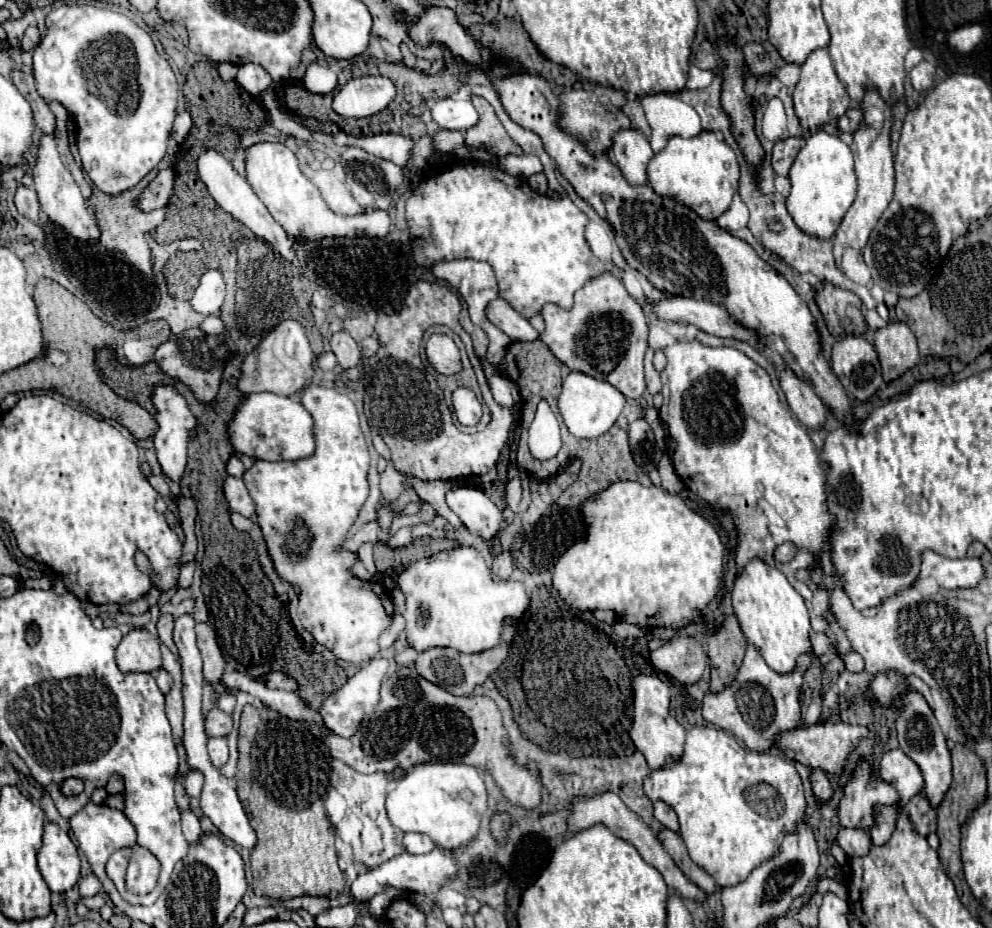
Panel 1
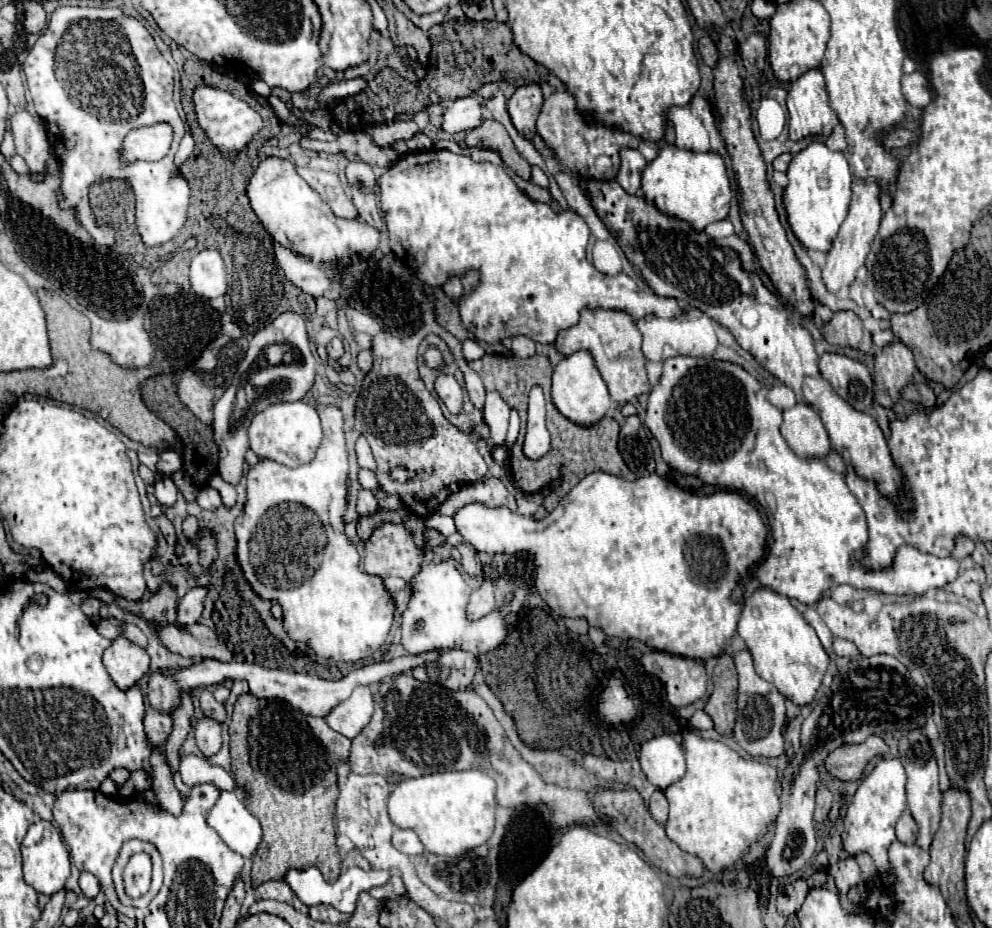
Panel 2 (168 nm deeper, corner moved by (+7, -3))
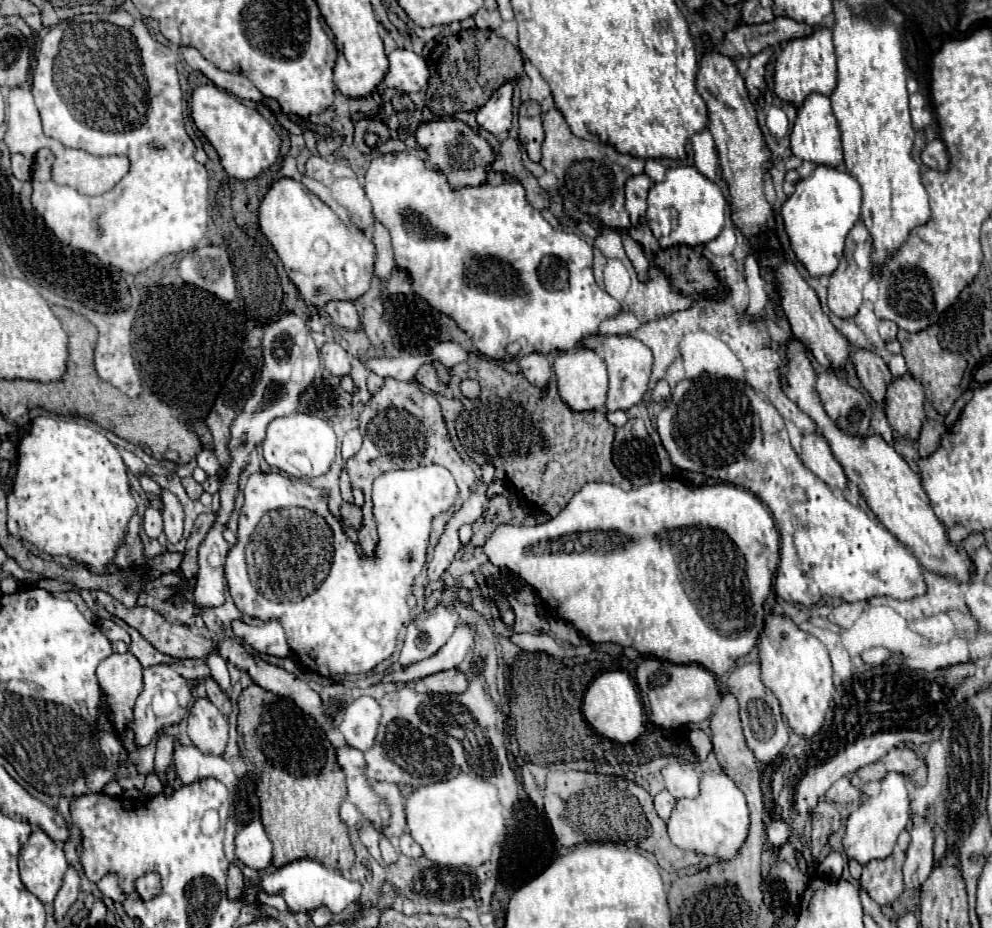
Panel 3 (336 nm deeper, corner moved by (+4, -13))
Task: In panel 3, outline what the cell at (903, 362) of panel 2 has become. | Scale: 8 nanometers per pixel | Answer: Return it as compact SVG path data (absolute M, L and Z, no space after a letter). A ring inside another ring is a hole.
M911 375L893 377L885 393L885 417L889 425L905 439L917 439L923 423L923 385Z

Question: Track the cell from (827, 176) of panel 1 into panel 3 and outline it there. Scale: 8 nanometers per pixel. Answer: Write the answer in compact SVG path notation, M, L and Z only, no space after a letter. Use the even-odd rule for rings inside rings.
M817 165L807 179L799 179L795 183L795 193L783 203L781 215L797 259L813 277L831 275L837 269L843 255L845 237L859 219L859 213L861 187L847 171L829 165Z

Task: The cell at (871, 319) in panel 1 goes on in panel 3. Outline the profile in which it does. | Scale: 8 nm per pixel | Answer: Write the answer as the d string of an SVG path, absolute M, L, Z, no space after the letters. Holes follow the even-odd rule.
M891 353L889 359L887 359L887 365L889 365L889 369L891 369L891 373L893 373L895 377L899 377L899 375L903 375L903 373L907 371L907 365L905 365L903 355L895 355L895 353Z

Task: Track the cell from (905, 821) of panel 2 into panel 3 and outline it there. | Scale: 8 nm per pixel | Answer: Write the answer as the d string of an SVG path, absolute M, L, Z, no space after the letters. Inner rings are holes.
M903 831L899 835L899 841L891 853L891 857L883 861L869 861L863 865L863 875L861 875L861 887L869 893L873 901L879 905L891 905L897 901L905 889L903 885L903 861L907 857L909 849L909 831Z

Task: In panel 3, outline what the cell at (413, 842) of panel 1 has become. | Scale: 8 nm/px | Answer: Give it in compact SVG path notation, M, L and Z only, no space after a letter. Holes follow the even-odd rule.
M407 833L399 837L399 849L401 849L401 853L403 853L405 857L411 857L411 859L417 859L417 857L423 855L421 847L419 847Z

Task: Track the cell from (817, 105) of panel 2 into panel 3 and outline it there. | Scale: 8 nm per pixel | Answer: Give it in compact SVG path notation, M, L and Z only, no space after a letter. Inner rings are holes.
M811 93L805 103L797 109L797 119L791 131L791 151L801 161L813 161L819 165L839 165L843 161L841 131L831 111L829 97L823 93Z

